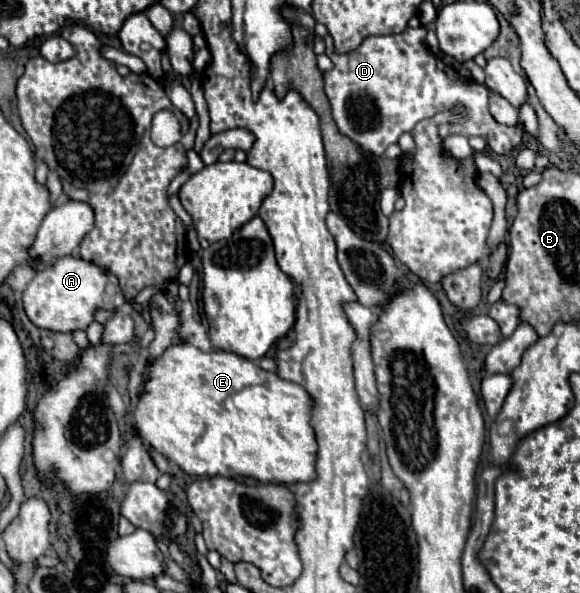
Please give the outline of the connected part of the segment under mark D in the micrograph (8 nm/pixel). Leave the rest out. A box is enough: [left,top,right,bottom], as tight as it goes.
[325,27,455,155]

